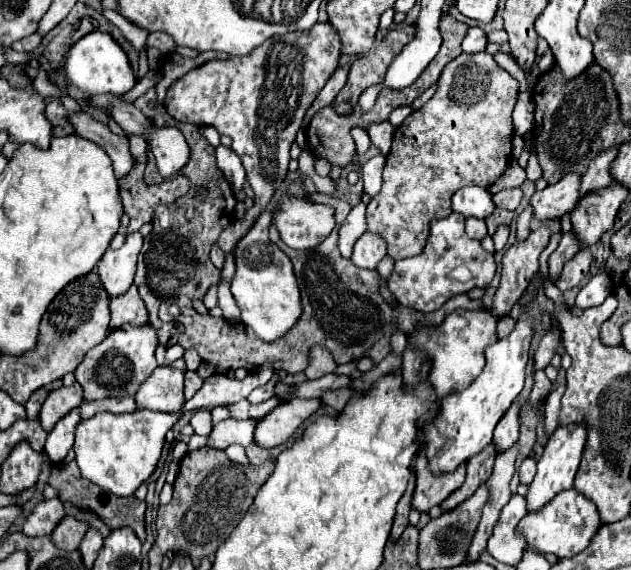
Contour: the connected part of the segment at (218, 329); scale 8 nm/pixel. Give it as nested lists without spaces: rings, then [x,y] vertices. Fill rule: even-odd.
[[[323,193],[309,195],[309,201],[323,203],[323,205],[329,205],[335,209],[335,229],[329,233],[329,237],[321,245],[317,245],[317,249],[309,249],[309,251],[289,249],[281,241],[277,227],[275,225],[269,227],[269,237],[277,243],[277,247],[281,251],[285,251],[289,255],[289,259],[295,267],[299,289],[301,289],[303,315],[299,317],[297,325],[285,337],[281,337],[279,341],[273,341],[273,343],[263,343],[261,339],[257,339],[257,335],[247,325],[241,325],[241,323],[233,325],[233,323],[225,321],[223,317],[211,317],[211,315],[197,313],[193,309],[193,303],[189,297],[175,297],[159,307],[159,317],[163,321],[171,319],[167,313],[167,309],[171,305],[179,307],[181,313],[175,319],[185,325],[185,333],[179,337],[179,345],[185,349],[197,349],[197,353],[201,355],[203,361],[217,363],[217,373],[225,375],[239,367],[243,367],[247,371],[253,371],[255,367],[269,367],[269,369],[285,369],[287,373],[301,373],[307,369],[309,359],[311,359],[309,351],[315,345],[325,347],[337,363],[349,363],[353,359],[365,357],[365,349],[369,349],[369,345],[375,345],[377,341],[381,341],[381,337],[393,335],[395,323],[397,323],[399,331],[409,335],[413,331],[415,323],[439,325],[455,309],[483,307],[483,303],[479,299],[473,301],[467,295],[451,297],[439,311],[433,311],[433,313],[405,309],[399,303],[395,303],[395,305],[387,303],[383,299],[383,295],[379,293],[379,273],[357,269],[337,249],[337,229],[341,227],[347,213],[351,211],[351,205],[347,201],[341,201],[341,199],[323,195]],[[333,257],[335,257],[335,261],[333,261]],[[365,293],[367,293],[367,299],[365,299]]]

